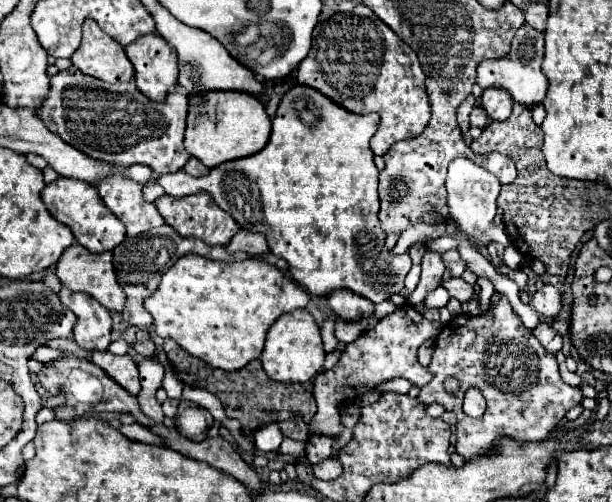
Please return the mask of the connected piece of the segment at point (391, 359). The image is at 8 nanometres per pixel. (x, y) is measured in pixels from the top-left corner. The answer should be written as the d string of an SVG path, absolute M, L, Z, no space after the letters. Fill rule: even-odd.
M404 305L396 313L378 321L378 325L374 329L366 331L354 343L344 347L344 353L340 355L338 363L332 369L324 371L316 377L314 397L318 397L318 413L314 415L310 425L318 427L322 433L334 437L344 429L340 423L338 409L350 393L356 391L356 397L360 397L360 395L368 393L370 389L374 389L376 385L380 385L388 379L394 379L394 377L404 377L418 387L426 385L432 379L432 373L418 363L416 351L418 351L420 343L434 339L440 333L440 329L442 329L442 323L432 323L432 321L424 319L412 305L408 305L408 307Z

